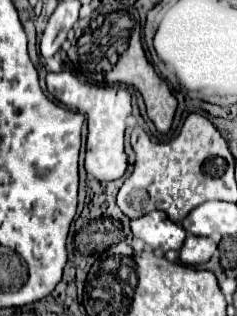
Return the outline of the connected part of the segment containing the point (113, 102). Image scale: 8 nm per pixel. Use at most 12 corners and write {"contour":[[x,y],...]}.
{"contour":[[48,73],[48,93],[87,116],[84,169],[98,181],[126,171],[130,93]]}

